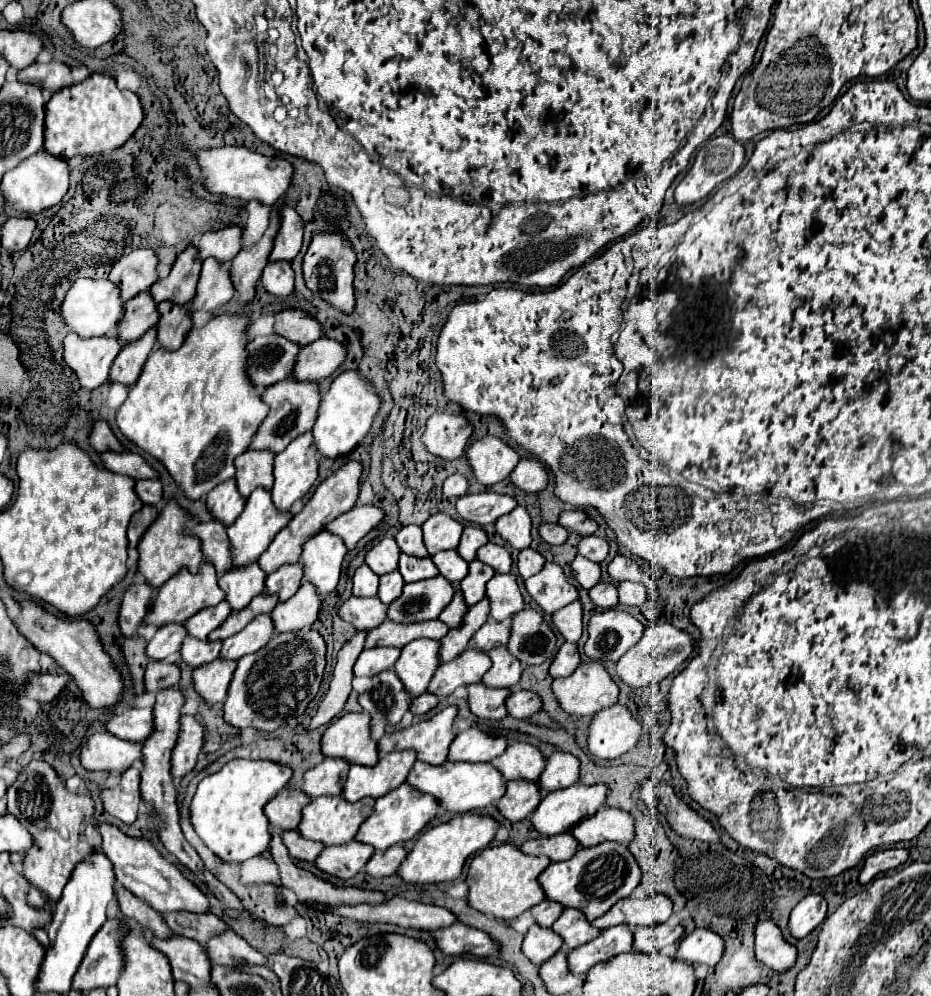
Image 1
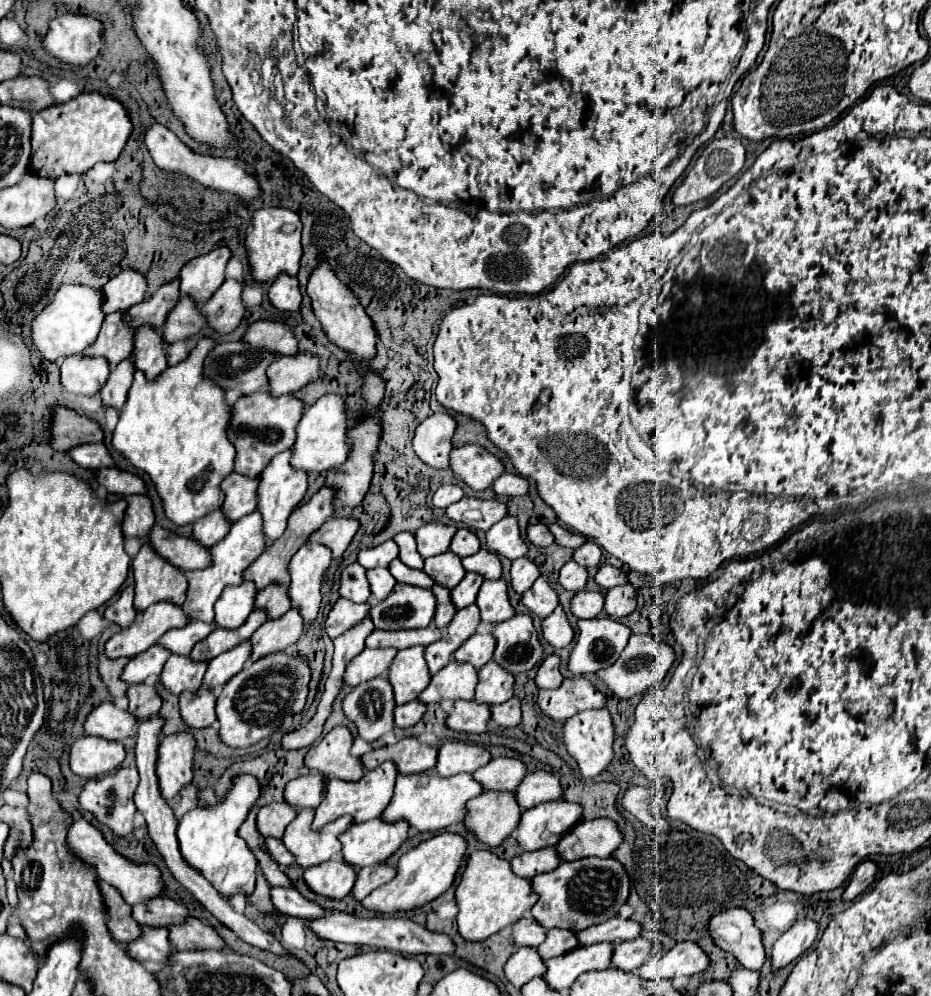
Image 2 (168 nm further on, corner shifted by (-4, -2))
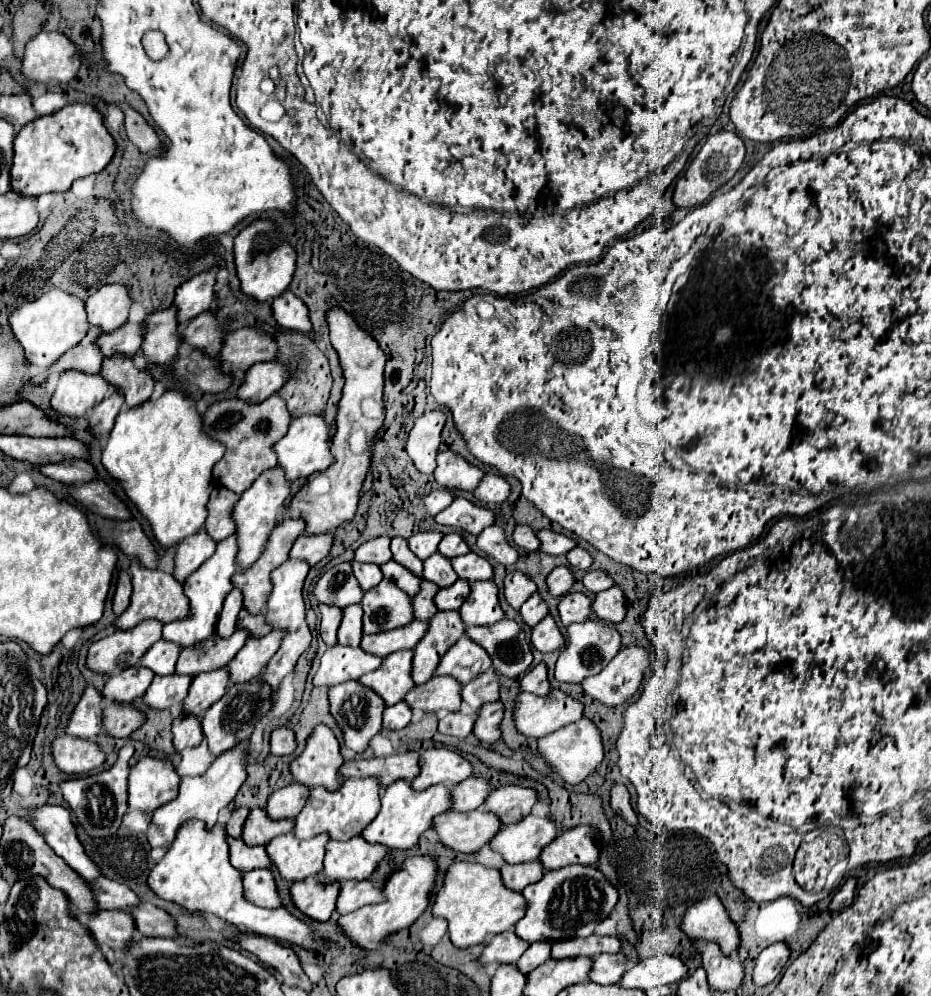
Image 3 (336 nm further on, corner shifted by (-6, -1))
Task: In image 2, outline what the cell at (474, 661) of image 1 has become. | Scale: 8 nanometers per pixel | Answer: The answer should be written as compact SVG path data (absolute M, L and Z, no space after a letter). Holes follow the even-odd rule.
M450 662L438 674L432 676L426 690L420 692L418 702L432 704L442 700L472 700L478 684L478 670L470 664Z

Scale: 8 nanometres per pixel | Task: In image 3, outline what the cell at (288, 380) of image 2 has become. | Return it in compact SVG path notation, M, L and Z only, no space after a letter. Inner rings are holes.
M280 361L256 363L246 371L242 387L238 389L240 399L248 399L252 403L260 403L270 395L278 393L282 385L288 381L288 367Z

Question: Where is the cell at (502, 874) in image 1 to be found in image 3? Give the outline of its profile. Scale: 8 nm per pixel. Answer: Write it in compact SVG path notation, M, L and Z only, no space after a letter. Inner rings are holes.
M458 861L448 869L444 887L436 891L432 913L436 917L448 919L448 933L452 943L460 949L466 949L484 943L488 935L512 929L524 917L526 909L528 901L524 895L508 889L498 869L470 861Z

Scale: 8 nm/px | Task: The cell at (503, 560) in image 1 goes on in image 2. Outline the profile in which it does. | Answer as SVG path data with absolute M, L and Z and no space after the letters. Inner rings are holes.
M486 548L478 550L472 556L462 558L462 566L466 572L476 572L484 580L498 580L502 576L502 566L500 566L498 556Z

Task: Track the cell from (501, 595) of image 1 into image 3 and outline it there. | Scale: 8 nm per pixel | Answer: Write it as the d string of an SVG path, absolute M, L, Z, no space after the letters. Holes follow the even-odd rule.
M494 581L472 583L470 595L460 607L460 615L466 625L492 625L504 619L496 583Z

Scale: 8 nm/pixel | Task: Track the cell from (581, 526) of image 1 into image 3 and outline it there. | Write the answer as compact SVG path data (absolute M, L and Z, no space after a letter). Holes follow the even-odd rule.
M542 529L536 533L538 539L542 541L542 547L540 551L548 553L548 555L566 555L570 549L576 547L576 541L562 535L562 533L556 533L556 531L550 531L550 529Z

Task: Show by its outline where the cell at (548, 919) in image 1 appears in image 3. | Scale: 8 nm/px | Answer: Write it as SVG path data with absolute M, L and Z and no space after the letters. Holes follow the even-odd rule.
M504 931L494 935L488 941L480 961L482 963L516 963L528 947L530 943L514 935L514 931Z

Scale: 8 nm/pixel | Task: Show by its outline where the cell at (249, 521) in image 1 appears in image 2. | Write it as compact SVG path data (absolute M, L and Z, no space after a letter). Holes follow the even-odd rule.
M258 512L244 516L242 520L238 520L238 524L232 524L230 532L218 544L214 544L214 548L210 548L212 564L204 570L186 572L188 592L186 592L186 602L184 602L182 610L186 612L190 622L200 620L200 622L212 624L214 622L214 604L220 598L222 590L226 586L242 584L242 572L264 552L264 548L266 548L266 542L262 538L262 518Z

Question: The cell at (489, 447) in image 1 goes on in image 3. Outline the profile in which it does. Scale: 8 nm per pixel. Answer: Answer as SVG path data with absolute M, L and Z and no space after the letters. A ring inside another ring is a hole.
M444 451L438 455L438 467L434 471L434 477L440 485L444 485L448 489L474 491L480 485L484 471L478 469L476 465L468 463L464 457L460 457L452 451Z

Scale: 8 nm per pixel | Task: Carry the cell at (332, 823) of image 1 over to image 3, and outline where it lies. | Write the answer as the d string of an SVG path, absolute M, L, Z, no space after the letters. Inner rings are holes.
M294 833L278 835L266 845L274 869L288 881L300 881L322 871L326 843L330 841L328 833L320 833L308 841L300 841Z

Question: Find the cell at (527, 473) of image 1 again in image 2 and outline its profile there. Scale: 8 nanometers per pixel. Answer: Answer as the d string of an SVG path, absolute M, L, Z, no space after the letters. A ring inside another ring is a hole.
M502 474L492 482L496 496L524 496L528 494L528 480L518 474Z

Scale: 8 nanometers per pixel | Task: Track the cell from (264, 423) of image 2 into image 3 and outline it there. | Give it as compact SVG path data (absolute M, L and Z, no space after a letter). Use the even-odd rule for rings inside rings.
M272 395L262 403L248 403L244 399L216 401L204 413L204 431L226 445L224 457L220 463L216 463L214 479L234 493L244 493L262 471L276 467L278 457L274 445L286 435L290 421L292 415L288 413L286 403L280 399L280 395Z

